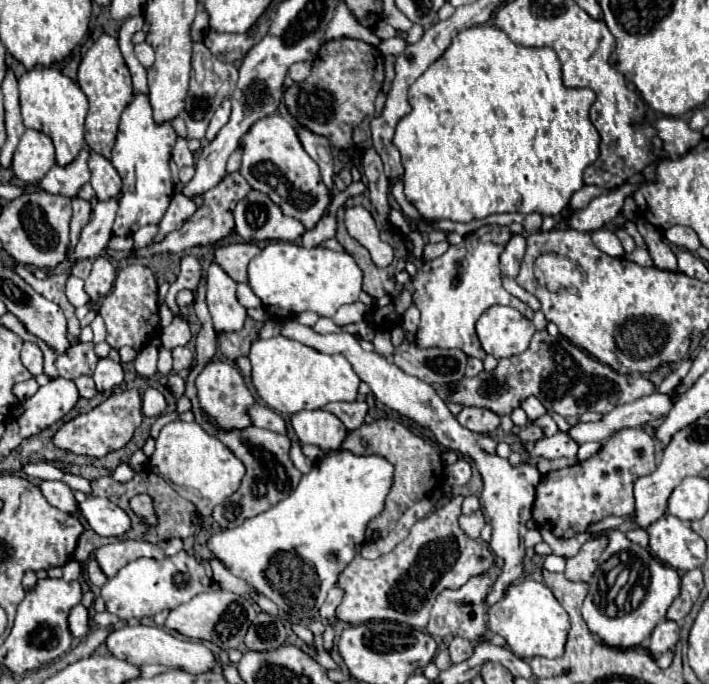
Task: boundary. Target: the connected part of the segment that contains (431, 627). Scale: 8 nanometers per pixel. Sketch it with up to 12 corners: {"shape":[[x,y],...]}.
{"shape":[[487,575],[445,589],[427,633],[479,641],[487,631]]}

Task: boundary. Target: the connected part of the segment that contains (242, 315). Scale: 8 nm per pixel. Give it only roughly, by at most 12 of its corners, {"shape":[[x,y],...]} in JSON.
{"shape":[[213,261],[207,307],[217,331],[239,331],[247,309],[237,283]]}

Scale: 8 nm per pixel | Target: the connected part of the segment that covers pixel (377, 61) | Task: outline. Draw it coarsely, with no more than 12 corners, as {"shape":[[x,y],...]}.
{"shape":[[327,41],[283,101],[299,125],[343,151],[373,115],[383,57]]}

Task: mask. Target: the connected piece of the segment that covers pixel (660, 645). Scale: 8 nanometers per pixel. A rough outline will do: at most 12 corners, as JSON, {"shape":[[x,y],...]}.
{"shape":[[661,621],[651,637],[649,651],[659,655],[679,641],[679,625]]}

